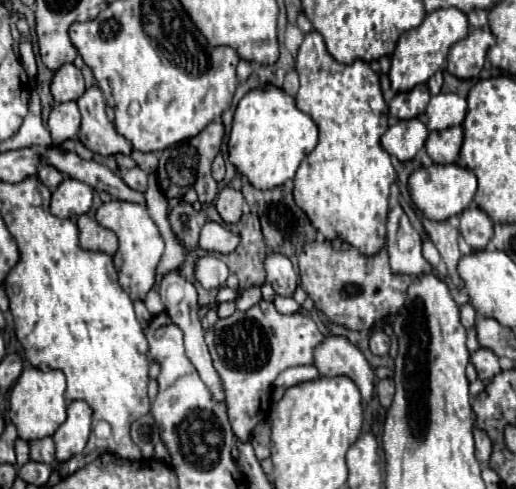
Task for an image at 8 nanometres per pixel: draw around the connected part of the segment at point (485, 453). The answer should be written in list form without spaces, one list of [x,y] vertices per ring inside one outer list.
[[[475,429],[475,457],[479,463],[487,463],[491,457],[491,441],[487,437],[487,433],[481,433],[479,429]]]

